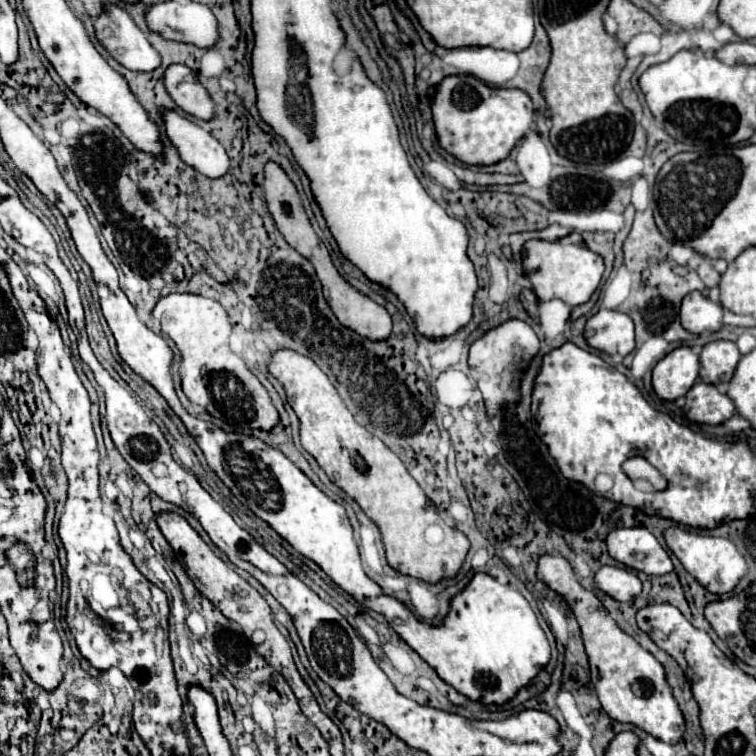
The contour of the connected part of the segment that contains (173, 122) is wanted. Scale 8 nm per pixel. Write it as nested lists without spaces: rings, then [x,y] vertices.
[[[165,113],[163,119],[171,143],[177,147],[181,159],[187,165],[211,179],[227,175],[231,167],[229,155],[213,135],[203,131],[193,121],[179,117],[179,113]]]

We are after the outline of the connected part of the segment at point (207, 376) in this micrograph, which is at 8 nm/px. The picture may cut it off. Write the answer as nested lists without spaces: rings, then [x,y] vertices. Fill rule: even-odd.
[[[171,293],[157,301],[153,317],[161,323],[161,331],[175,341],[181,353],[181,385],[191,403],[201,405],[209,415],[243,431],[269,431],[279,423],[279,413],[273,407],[267,389],[247,369],[245,361],[231,351],[231,323],[227,311],[215,299],[193,293]]]

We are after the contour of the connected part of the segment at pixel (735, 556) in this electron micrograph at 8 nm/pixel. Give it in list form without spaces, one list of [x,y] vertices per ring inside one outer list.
[[[669,527],[669,529],[665,529],[663,537],[667,541],[667,547],[683,563],[683,567],[687,569],[687,573],[693,575],[711,593],[723,595],[723,593],[731,591],[739,583],[739,579],[747,573],[747,563],[745,563],[743,555],[725,537],[699,535],[695,531],[687,531],[687,529],[681,529],[681,527]]]

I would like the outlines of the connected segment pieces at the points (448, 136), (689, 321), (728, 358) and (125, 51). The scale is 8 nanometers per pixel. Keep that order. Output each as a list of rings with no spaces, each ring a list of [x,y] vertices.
[[[473,75],[445,77],[439,83],[437,95],[433,101],[433,121],[435,121],[435,131],[441,147],[467,165],[493,165],[507,159],[511,149],[517,145],[517,141],[529,133],[533,115],[535,115],[535,107],[527,93],[523,93],[521,89],[489,87],[489,85],[483,85],[483,81],[479,81]]]
[[[699,291],[689,293],[681,305],[681,321],[689,333],[715,333],[723,327],[723,307]]]
[[[711,341],[701,353],[701,379],[715,385],[727,385],[735,373],[741,353],[733,341]]]
[[[107,5],[107,13],[95,21],[101,45],[131,71],[155,71],[161,67],[161,55],[147,41],[145,33],[135,25],[131,15],[117,5]]]

